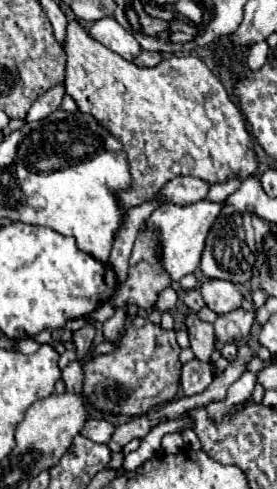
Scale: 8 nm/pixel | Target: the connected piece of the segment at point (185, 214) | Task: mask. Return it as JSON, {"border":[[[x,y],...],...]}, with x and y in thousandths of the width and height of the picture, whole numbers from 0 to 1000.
{"border":[[[729,407],[715,415],[686,415],[686,419],[592,415],[527,448],[534,468],[570,464],[570,472],[578,472],[585,538],[628,575],[650,575],[664,562],[700,558],[722,546],[722,521],[736,513],[736,493],[751,485],[751,472],[765,468],[765,456],[787,448],[801,423],[809,423],[809,415],[773,415],[773,411],[744,411],[744,407]]]}

